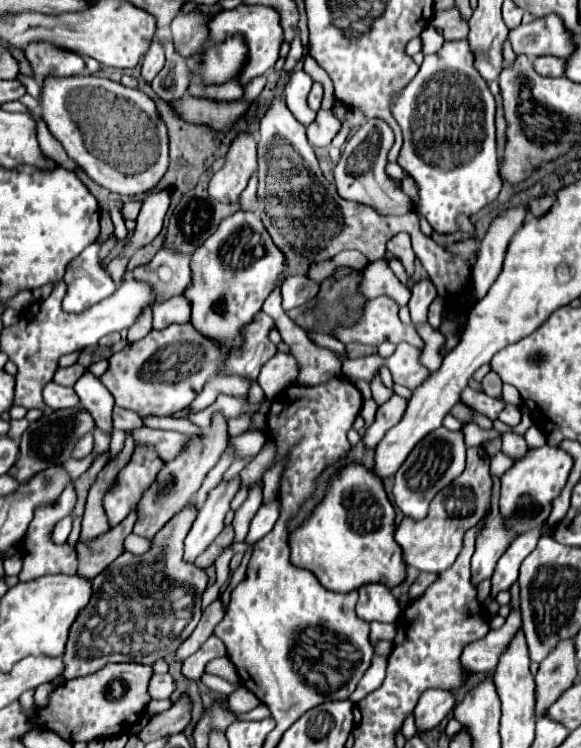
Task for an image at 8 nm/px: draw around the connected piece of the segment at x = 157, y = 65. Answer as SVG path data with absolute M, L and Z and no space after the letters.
M154 40L150 50L144 56L144 64L142 64L142 78L146 82L152 82L154 76L162 70L164 66L164 44L160 40Z

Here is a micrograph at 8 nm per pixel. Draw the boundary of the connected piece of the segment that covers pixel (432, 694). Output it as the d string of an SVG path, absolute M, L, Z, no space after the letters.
M444 688L426 690L414 708L418 730L430 730L438 726L442 718L450 714L454 704L456 704L456 696L452 690L444 690Z

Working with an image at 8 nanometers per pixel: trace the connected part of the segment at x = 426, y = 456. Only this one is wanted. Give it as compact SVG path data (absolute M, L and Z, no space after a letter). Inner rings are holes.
M436 428L426 438L418 442L418 448L410 452L406 462L394 476L394 502L404 512L404 516L412 516L416 520L426 516L430 500L450 484L458 474L464 470L466 460L466 446L462 440L462 432L450 432L446 428Z

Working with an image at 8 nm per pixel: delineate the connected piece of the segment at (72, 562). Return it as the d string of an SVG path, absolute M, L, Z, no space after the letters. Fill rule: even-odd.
M66 486L64 494L60 494L60 498L56 502L52 502L52 510L42 510L42 520L32 520L28 526L28 532L21 540L19 547L23 560L23 566L20 574L18 575L20 582L28 582L48 576L48 574L66 574L66 576L74 576L76 574L76 550L70 548L68 544L54 544L50 540L50 532L54 528L54 524L58 520L62 520L64 516L68 516L74 508L74 486Z

